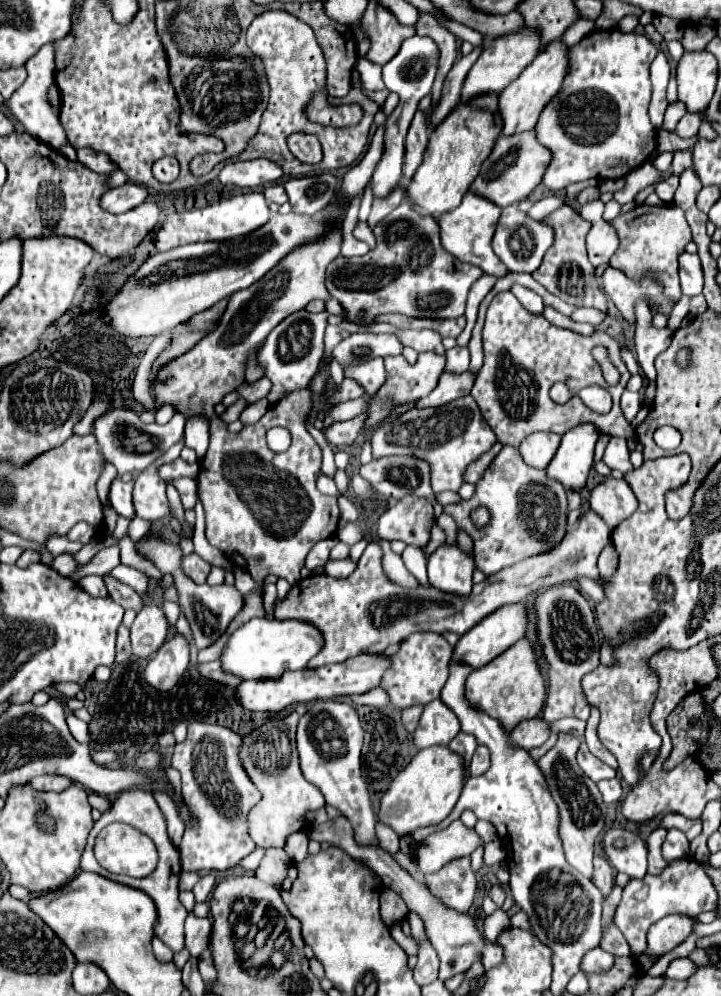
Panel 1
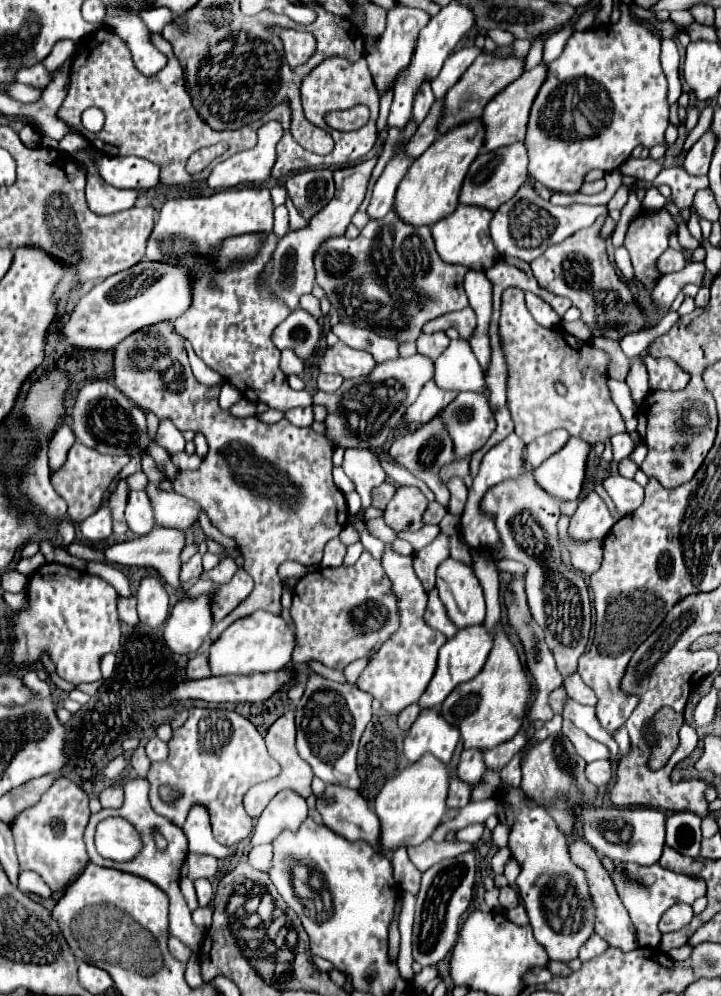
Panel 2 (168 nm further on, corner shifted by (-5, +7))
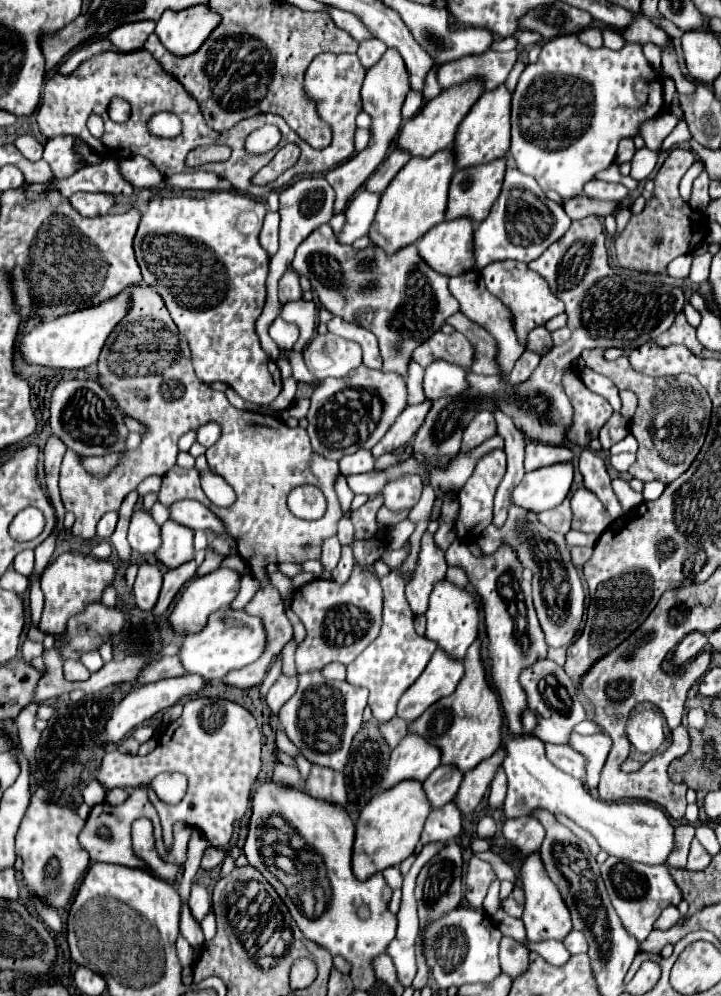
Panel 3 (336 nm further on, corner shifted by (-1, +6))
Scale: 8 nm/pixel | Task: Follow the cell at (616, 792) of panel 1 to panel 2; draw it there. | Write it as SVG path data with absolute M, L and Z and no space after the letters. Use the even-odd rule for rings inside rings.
M591 762L591 764L587 764L587 778L591 778L591 782L595 782L601 788L605 788L609 784L611 776L613 776L611 762Z

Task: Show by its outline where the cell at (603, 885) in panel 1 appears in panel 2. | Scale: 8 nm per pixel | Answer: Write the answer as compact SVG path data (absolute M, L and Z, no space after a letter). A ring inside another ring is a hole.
M573 840L569 844L569 852L571 852L571 858L577 866L581 866L585 872L587 872L587 878L589 878L589 886L591 886L591 896L593 896L593 902L595 902L595 910L597 910L597 920L595 920L595 934L599 934L603 940L609 942L609 946L615 946L615 948L621 948L623 952L627 950L635 950L639 944L637 944L637 938L635 938L635 928L629 920L629 914L619 898L619 892L615 888L615 882L611 880L609 872L603 868L601 864L601 858L597 856L597 852L587 844L587 842L579 842L579 840Z

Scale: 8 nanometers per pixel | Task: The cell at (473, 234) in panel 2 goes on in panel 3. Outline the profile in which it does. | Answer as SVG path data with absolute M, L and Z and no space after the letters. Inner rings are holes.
M471 219L443 221L417 243L419 257L437 273L453 277L475 267L471 259Z

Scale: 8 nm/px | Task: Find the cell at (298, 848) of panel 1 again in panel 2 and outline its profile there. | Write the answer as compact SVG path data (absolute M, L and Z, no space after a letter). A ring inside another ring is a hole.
M291 790L279 792L259 816L251 836L251 846L273 842L285 828L297 832L305 822L305 818L307 818L307 802L301 800Z

